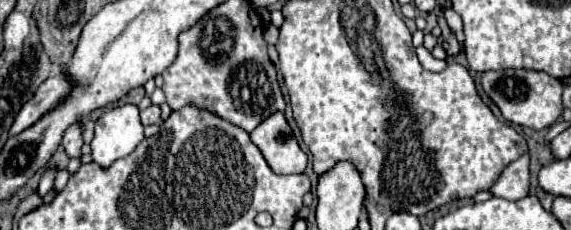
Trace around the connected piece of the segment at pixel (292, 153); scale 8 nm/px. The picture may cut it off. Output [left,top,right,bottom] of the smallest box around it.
[250,113,306,175]

